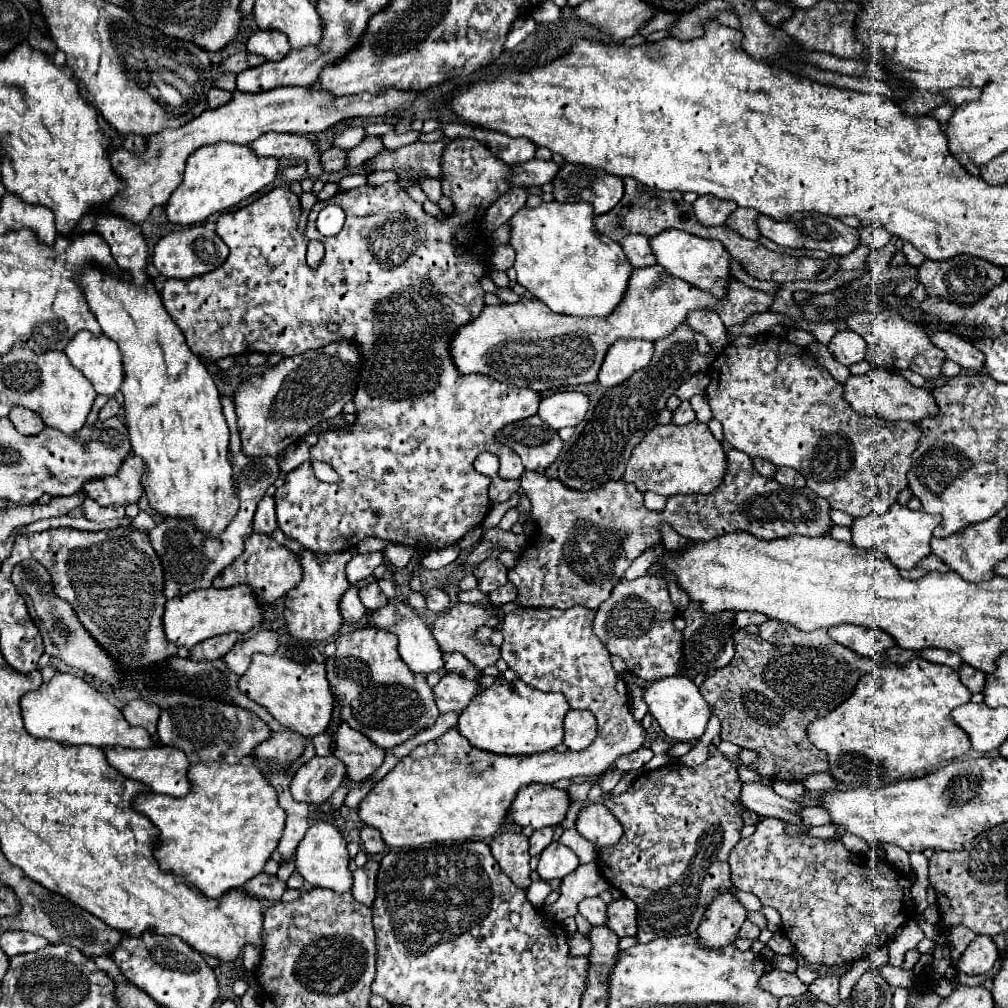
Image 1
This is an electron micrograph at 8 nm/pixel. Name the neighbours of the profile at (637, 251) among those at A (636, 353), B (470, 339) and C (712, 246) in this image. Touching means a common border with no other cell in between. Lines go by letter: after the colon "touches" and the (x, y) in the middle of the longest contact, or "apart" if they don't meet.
A: apart
B: touches (644, 267)
C: touches (651, 250)

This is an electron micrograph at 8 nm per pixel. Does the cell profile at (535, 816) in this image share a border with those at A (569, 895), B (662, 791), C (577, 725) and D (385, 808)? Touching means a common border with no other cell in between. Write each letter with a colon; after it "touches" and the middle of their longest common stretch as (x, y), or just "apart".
A: apart
B: apart
C: apart
D: touches (519, 789)

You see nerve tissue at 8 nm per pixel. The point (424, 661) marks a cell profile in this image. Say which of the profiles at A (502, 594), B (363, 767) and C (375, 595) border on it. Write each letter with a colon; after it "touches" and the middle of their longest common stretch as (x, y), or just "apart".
A: apart
B: apart
C: touches (379, 607)

